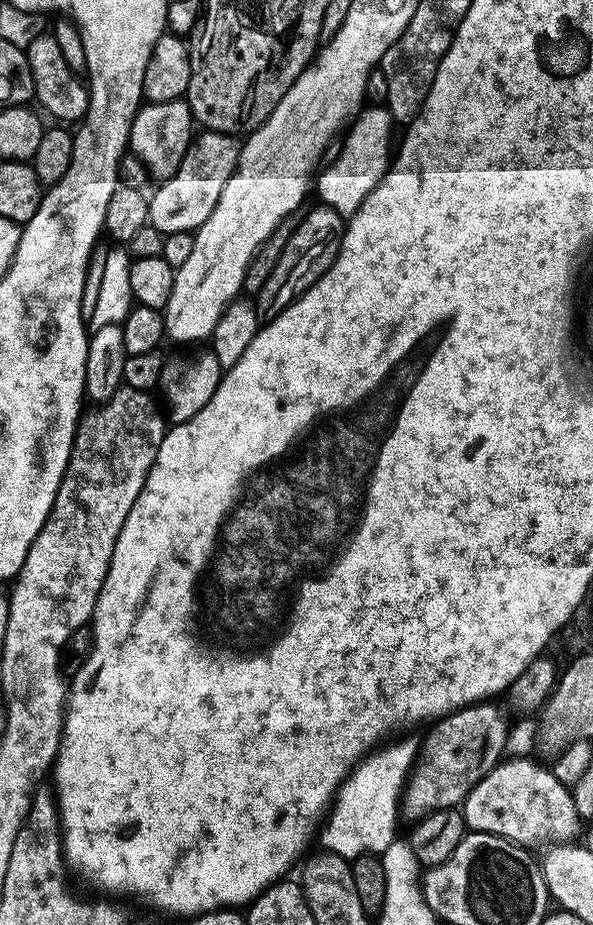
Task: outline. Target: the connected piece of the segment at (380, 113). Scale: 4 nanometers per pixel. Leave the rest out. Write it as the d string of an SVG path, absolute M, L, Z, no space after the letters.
M368 106L360 117L357 115L347 129L348 137L340 148L340 157L320 176L320 200L325 208L332 208L341 218L355 217L364 201L382 182L394 159L392 128L394 121L387 107Z

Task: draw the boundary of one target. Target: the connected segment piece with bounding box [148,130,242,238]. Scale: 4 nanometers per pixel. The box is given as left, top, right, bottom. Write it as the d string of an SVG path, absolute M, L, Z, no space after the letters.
M201 131L188 145L178 170L170 179L163 181L148 201L148 223L172 238L179 232L195 233L214 214L222 190L229 178L235 174L240 161L241 141L227 132Z

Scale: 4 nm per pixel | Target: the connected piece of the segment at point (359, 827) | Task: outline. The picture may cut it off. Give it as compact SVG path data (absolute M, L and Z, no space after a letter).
M400 740L389 748L383 748L363 757L348 773L327 813L324 833L323 828L319 833L324 852L344 862L351 862L365 854L384 854L397 843L396 819L400 816L400 795L403 792L405 795L410 773L417 763L418 744L412 740Z

